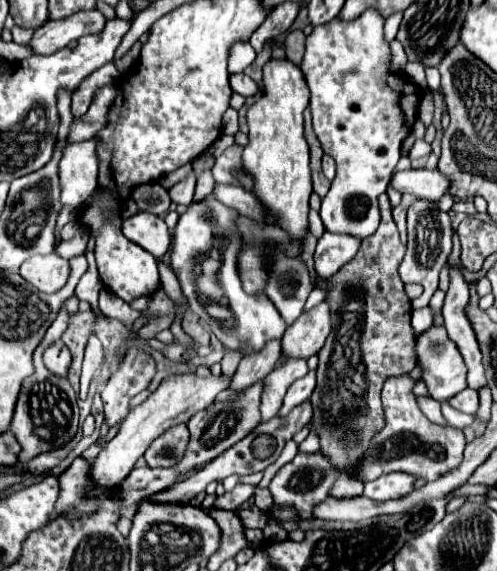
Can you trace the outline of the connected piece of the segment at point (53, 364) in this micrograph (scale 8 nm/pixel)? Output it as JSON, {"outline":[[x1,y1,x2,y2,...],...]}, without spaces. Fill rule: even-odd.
{"outline":[[57,340,43,352,43,362,51,372,65,376,69,362,71,362,71,354,69,354,67,346,61,340]]}

